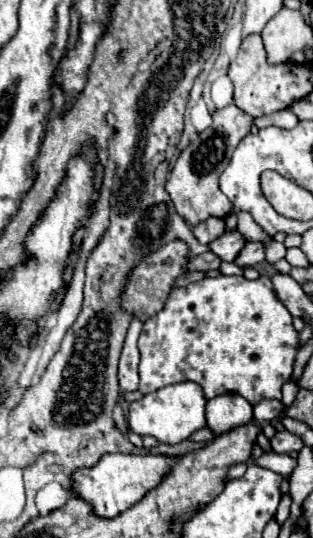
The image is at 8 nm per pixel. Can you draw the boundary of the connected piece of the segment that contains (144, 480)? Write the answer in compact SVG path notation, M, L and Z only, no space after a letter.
M108 454L98 460L92 468L76 468L70 474L72 492L76 498L82 498L92 506L92 510L102 518L114 518L120 512L128 510L136 502L144 498L148 490L160 484L160 480L168 474L174 458L170 456L132 456L132 454Z

